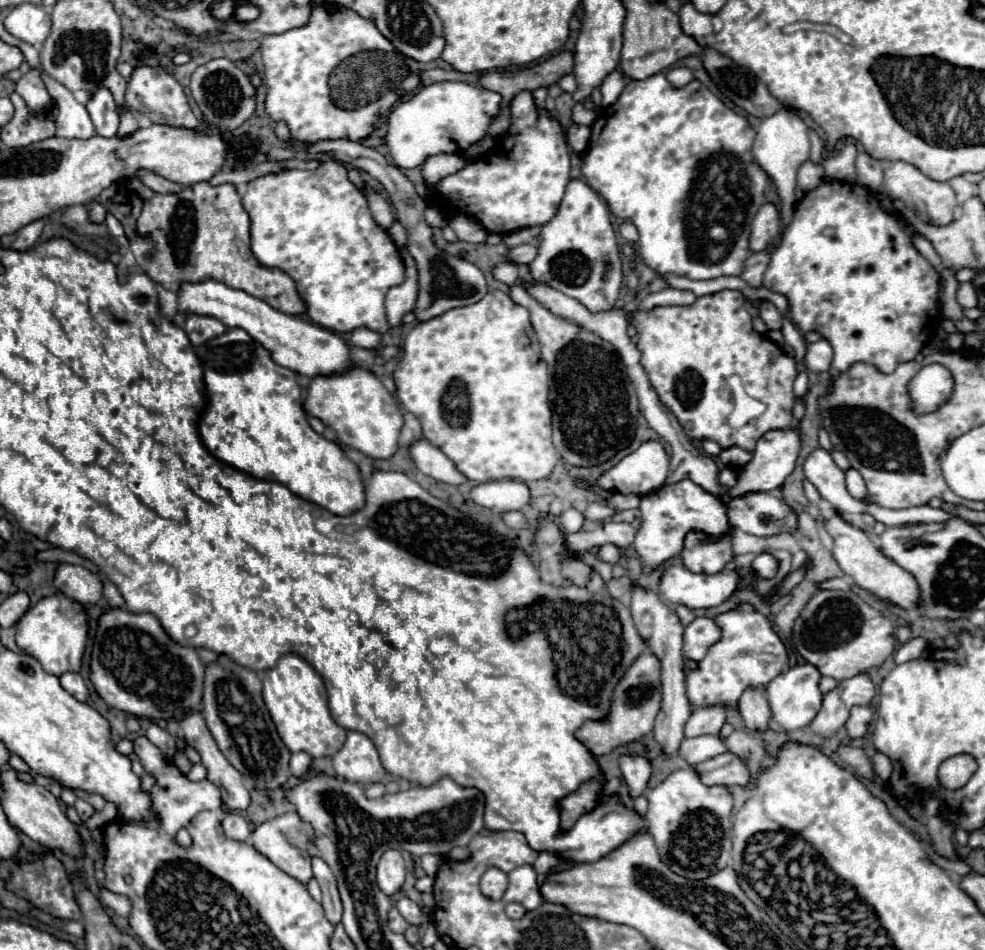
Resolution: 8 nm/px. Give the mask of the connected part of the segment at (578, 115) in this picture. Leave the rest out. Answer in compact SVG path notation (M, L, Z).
M581 103L575 105L575 109L573 109L573 121L579 125L593 125L595 117L597 117L597 111L585 109Z

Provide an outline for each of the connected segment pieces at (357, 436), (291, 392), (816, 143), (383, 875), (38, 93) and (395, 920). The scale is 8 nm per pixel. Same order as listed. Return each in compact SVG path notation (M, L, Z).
M351 367L337 377L311 379L305 409L313 417L319 417L327 427L335 429L343 445L353 447L371 459L391 459L399 449L399 435L403 427L399 403L371 371Z
M229 329L221 337L207 341L197 349L197 355L205 369L207 387L207 407L201 417L201 439L217 459L257 479L281 483L295 495L325 507L333 515L345 517L365 505L365 485L359 467L345 457L337 443L327 441L307 423L303 389L297 383L297 373L277 365L271 359L271 353L243 329Z
M813 129L809 131L809 139L811 139L811 161L821 163L821 157L823 157L823 141L821 141L821 137Z
M387 849L377 865L377 885L385 895L393 895L405 881L405 861L397 849Z
M31 69L27 75L23 75L17 81L15 91L23 97L23 101L27 103L27 107L31 111L41 111L41 109L49 107L49 103L51 103L51 97L39 77L39 69Z
M395 907L389 911L389 927L393 929L393 933L405 933L405 929L409 927L409 923L399 915Z

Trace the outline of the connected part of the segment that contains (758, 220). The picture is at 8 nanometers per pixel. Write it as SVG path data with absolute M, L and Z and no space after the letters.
M765 203L753 219L753 229L751 229L751 239L749 239L751 251L753 253L763 251L777 237L779 227L781 227L781 215L777 207L773 203Z

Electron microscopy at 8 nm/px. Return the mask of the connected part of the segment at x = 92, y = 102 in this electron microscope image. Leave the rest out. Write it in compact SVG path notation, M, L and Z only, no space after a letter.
M99 87L93 97L87 101L87 111L91 115L95 133L101 137L113 137L119 127L119 111L109 89Z

